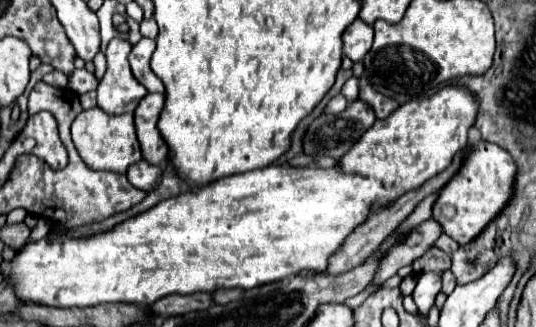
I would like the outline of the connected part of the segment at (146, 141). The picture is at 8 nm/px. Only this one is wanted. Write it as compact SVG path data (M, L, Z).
M147 94L135 108L135 130L143 158L151 164L165 164L169 148L159 136L157 118L163 110L163 94Z

